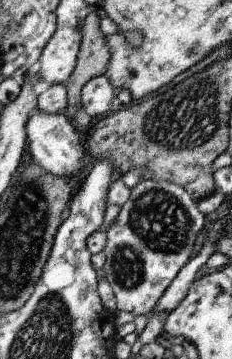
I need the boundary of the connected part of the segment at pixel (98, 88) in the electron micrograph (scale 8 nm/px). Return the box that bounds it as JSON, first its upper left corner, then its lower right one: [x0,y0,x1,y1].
[81,74,114,119]

